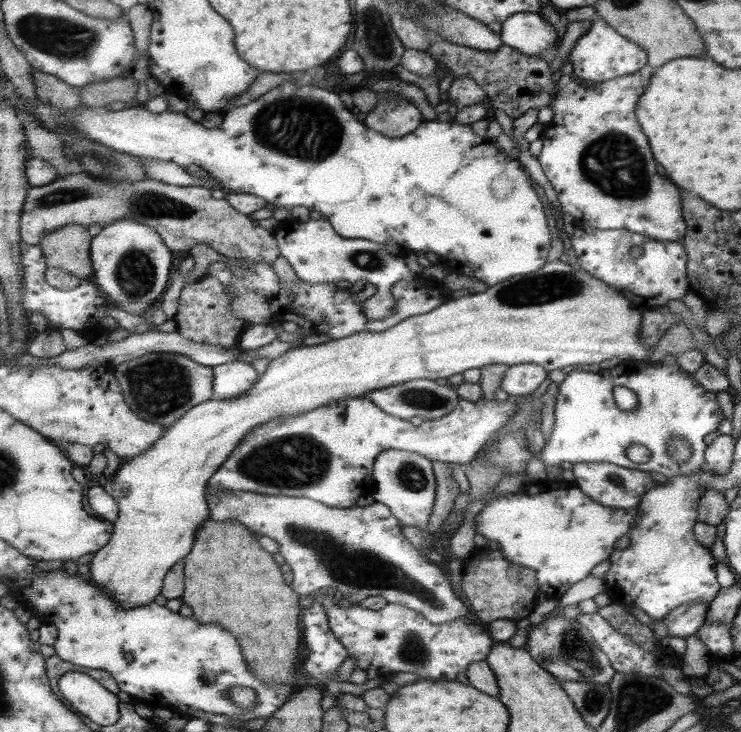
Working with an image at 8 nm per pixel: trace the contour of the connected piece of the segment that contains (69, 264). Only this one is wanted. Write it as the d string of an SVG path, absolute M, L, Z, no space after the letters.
M72 224L47 235L40 244L48 255L48 266L62 267L84 281L93 280L96 267L93 261L93 239L89 228Z

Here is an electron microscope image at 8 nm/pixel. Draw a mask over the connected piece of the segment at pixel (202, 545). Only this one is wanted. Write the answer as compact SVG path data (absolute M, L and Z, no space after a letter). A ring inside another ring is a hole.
M208 519L200 527L198 544L188 556L186 574L187 587L182 598L194 608L194 616L198 620L206 620L208 624L222 624L224 628L230 628L230 632L234 632L238 640L242 640L242 646L246 648L246 659L261 680L290 684L298 689L300 680L297 674L300 674L300 666L302 666L300 646L304 644L300 632L300 622L302 622L300 596L286 582L284 572L276 562L276 558L272 556L272 552L260 544L258 536L252 534L250 527L242 521Z

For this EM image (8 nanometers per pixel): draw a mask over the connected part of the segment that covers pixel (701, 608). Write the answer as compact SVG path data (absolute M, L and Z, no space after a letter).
M696 600L696 602L674 608L664 617L663 623L666 630L670 635L684 638L686 641L686 636L696 634L700 625L706 620L708 606L706 602Z

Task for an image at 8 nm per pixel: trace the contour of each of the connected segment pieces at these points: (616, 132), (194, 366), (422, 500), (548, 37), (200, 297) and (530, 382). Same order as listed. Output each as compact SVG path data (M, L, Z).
M569 59L561 66L561 71L562 76L556 84L558 92L548 104L554 109L554 116L544 126L543 147L537 159L556 191L562 211L572 215L576 222L601 230L624 229L655 240L680 242L686 235L687 226L680 210L678 188L656 172L658 164L654 162L648 138L634 114L638 100L644 94L642 76L628 74L596 86L585 86L572 80L573 68Z
M153 352L124 362L117 366L116 376L130 408L144 420L162 426L176 424L192 408L214 399L216 394L213 366L173 352Z
M386 450L378 455L375 464L374 486L370 500L390 505L402 525L416 526L422 531L430 528L430 520L437 504L436 462L416 452L408 450Z
M517 12L502 24L506 45L521 53L540 57L540 53L556 42L556 30L541 13Z
M206 275L185 286L180 297L179 312L175 316L179 331L186 337L199 343L222 345L228 348L240 346L242 335L248 324L235 316L232 309L235 295L229 286L225 286L214 276Z
M516 364L509 368L503 389L512 396L530 395L546 380L548 370L539 364Z

